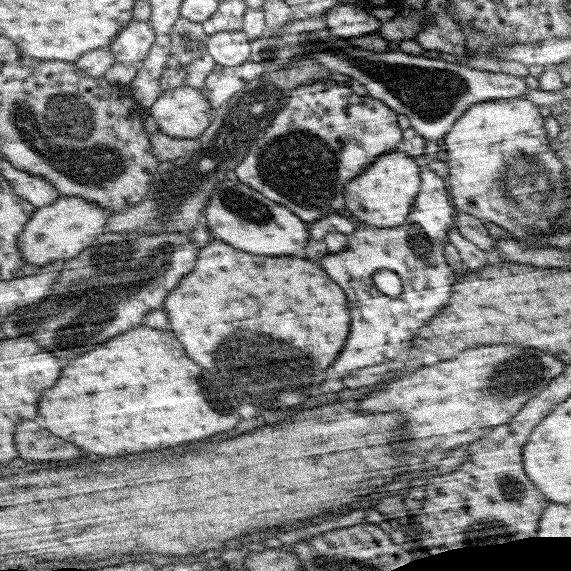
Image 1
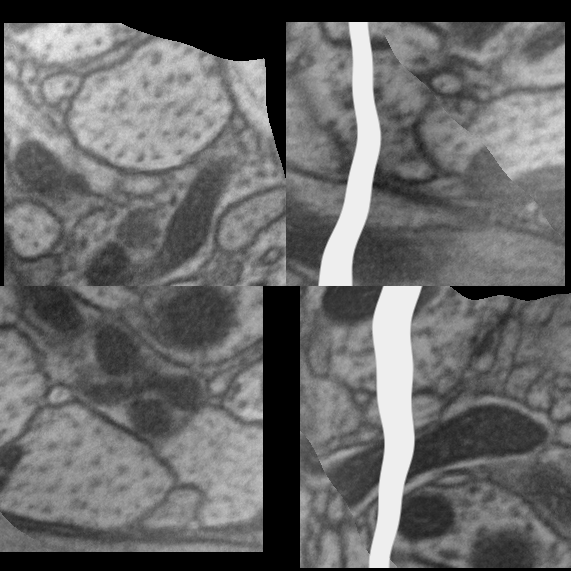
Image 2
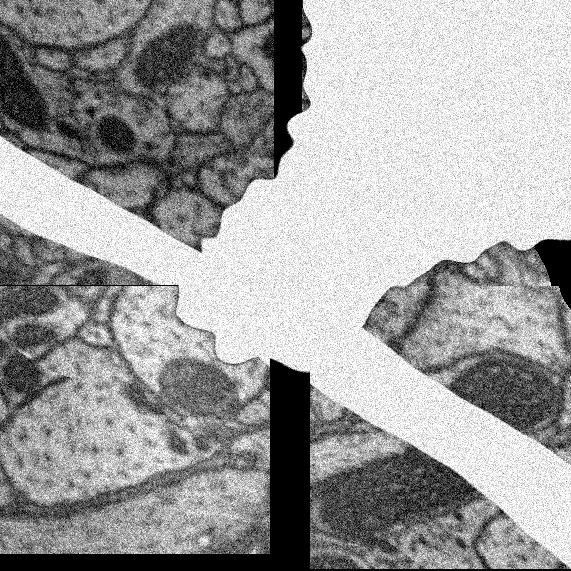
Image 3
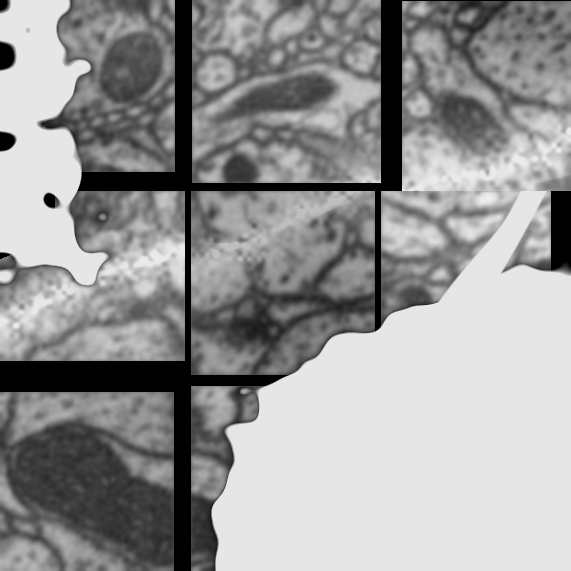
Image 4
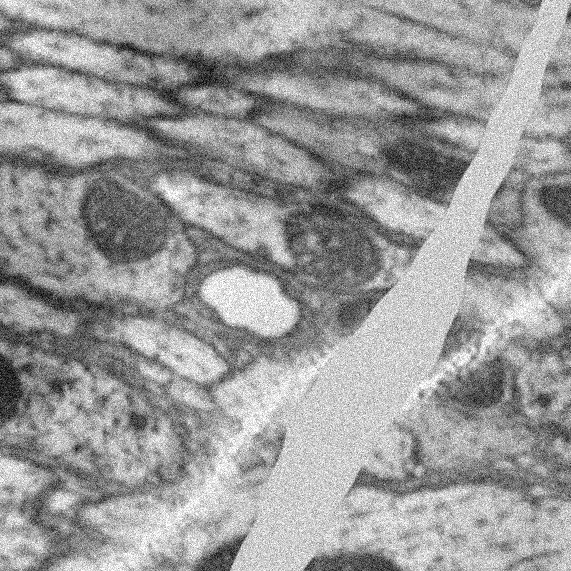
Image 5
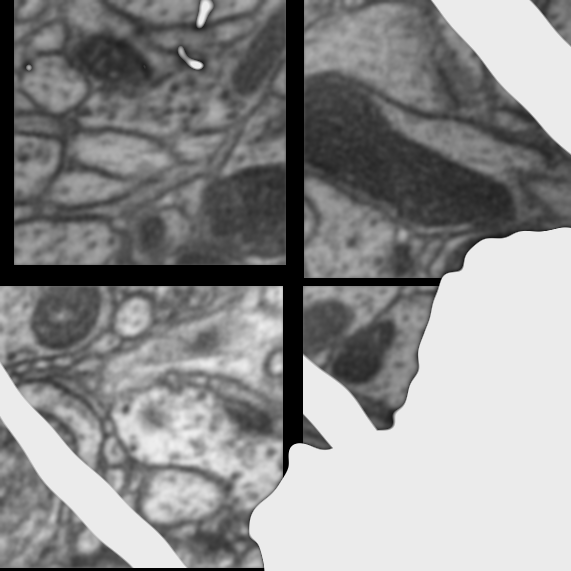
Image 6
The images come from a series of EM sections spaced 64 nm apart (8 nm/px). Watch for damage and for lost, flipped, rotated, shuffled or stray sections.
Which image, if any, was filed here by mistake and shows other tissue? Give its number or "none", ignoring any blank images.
5

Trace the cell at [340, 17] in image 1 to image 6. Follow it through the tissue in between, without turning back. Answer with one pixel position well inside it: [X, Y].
[133, 317]

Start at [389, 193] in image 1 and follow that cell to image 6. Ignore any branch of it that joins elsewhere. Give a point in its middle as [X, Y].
[176, 495]

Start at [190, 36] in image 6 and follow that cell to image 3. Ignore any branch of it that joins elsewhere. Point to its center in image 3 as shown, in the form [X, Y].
[108, 57]

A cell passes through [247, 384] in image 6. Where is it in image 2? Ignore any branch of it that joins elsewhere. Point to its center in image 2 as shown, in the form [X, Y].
[478, 430]

